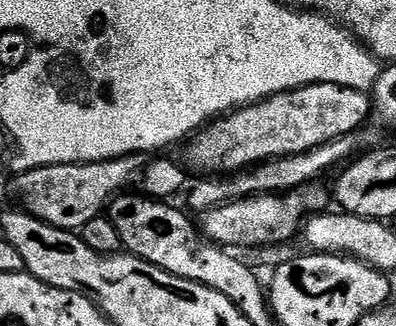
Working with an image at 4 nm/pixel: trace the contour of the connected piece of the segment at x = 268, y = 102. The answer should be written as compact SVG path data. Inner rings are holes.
M334 84L288 90L285 94L263 98L253 106L242 106L195 131L194 137L187 143L187 165L192 165L200 176L227 176L247 172L261 162L289 158L292 154L302 154L324 142L353 134L365 125L363 122L372 113L371 97L362 90L351 90Z

